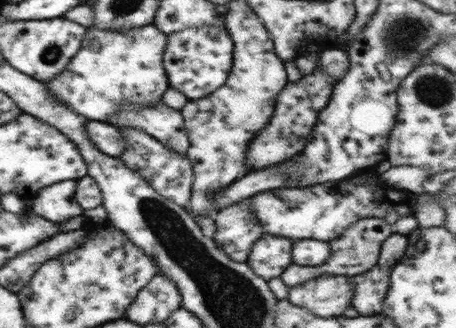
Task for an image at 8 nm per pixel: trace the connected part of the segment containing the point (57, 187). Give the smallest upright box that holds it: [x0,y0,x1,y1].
[29,180,84,223]

